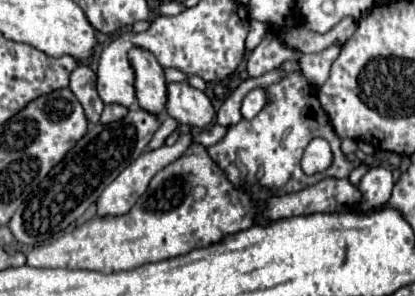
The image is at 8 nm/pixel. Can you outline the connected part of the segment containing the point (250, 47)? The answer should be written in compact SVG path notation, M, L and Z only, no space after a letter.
M251 22L251 28L249 28L249 36L245 40L245 54L253 52L257 48L257 44L263 40L263 36L267 34L267 26L261 24L261 22Z

